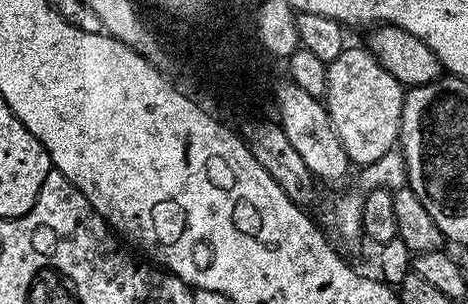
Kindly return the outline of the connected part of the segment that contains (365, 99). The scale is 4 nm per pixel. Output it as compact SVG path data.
M348 45L337 60L327 63L325 105L335 135L341 140L348 158L362 168L396 149L401 138L399 129L405 87L381 68L370 50L359 46Z

